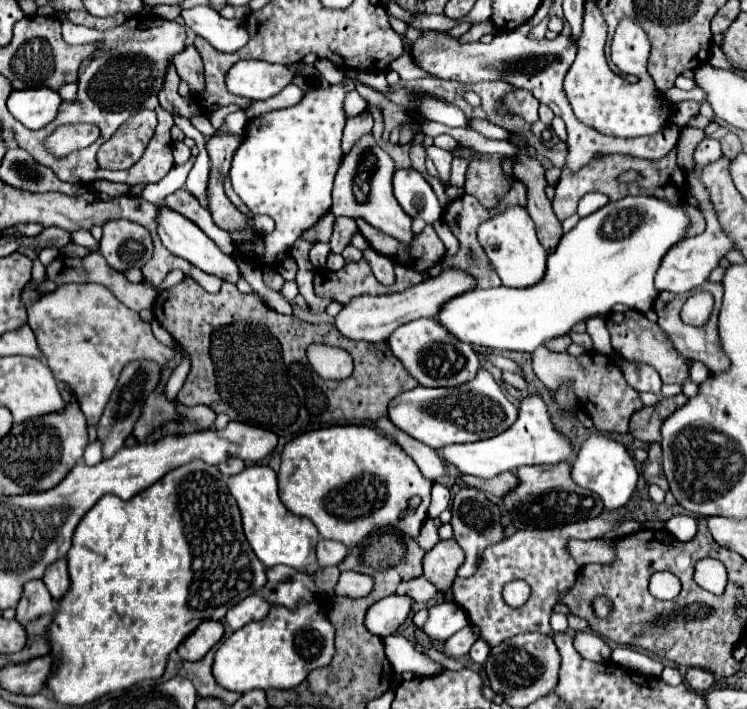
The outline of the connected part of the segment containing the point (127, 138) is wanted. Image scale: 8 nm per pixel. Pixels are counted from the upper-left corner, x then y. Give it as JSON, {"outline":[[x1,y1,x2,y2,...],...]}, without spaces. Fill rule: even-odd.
{"outline":[[141,110,133,114,119,130,115,138,103,142,97,152,97,162,107,170,125,170,133,166,143,154,147,142,155,132,155,114,151,110]]}

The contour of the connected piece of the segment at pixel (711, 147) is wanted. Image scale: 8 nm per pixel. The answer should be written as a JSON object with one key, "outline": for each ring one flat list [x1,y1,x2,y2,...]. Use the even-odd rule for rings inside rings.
{"outline":[[707,136,695,150,695,164,705,166,709,162,715,162,721,156,721,144,717,138]]}

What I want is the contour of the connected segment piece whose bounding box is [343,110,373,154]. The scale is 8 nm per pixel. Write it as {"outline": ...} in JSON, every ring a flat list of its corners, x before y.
{"outline":[[367,110,355,118,349,118,343,132,343,154,349,154,351,146,355,146,355,142,363,138,363,134,369,134,371,128,373,128,373,118]]}

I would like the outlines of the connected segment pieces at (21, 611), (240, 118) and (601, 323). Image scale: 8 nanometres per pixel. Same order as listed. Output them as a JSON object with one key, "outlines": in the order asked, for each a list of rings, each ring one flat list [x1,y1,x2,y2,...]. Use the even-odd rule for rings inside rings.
{"outlines":[[[33,580,27,586,23,586,23,598,17,604,17,616,15,616,21,624,27,624,29,620,35,620,41,614,51,612,53,612,53,598,45,588,43,580]],[[243,110,230,113,225,117,222,127,216,134,227,132,236,135,243,135,247,119]],[[595,316,595,318,589,318,587,320,587,334,591,336,593,340,593,350,595,352,601,352,601,354,607,354,611,356,613,348,611,348,611,342,609,342,609,332,605,328,605,320]]]}

